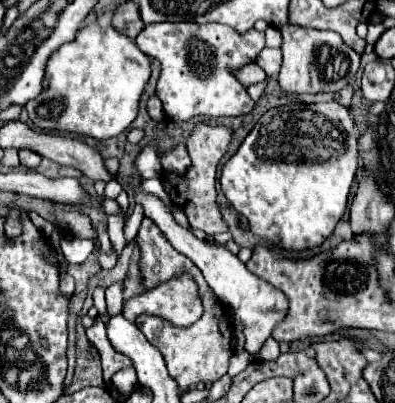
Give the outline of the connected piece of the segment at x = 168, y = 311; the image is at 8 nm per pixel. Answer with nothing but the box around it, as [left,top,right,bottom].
[123,276,203,328]

